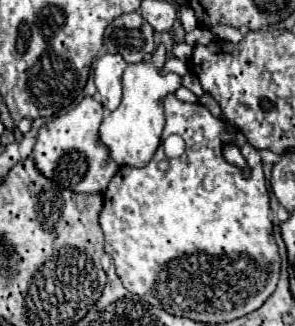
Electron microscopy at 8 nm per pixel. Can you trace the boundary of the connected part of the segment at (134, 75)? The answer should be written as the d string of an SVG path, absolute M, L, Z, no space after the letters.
M157 45L149 63L147 61L129 63L123 73L123 101L115 111L109 111L101 123L99 137L109 147L111 157L119 165L141 167L149 163L149 159L153 157L161 143L161 131L165 125L163 99L181 87L181 77L177 73L167 75L161 73L165 59L167 59L165 45Z

